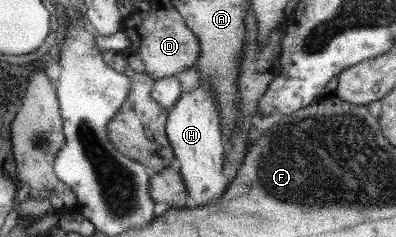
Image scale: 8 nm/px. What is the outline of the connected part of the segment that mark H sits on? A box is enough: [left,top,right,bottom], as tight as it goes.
[165,78,228,208]

